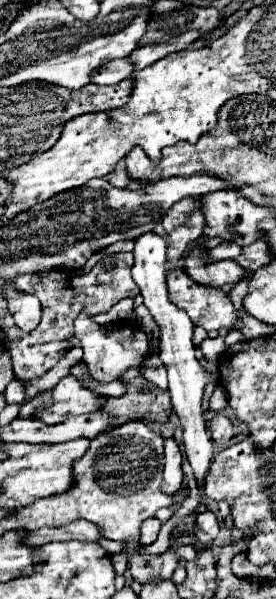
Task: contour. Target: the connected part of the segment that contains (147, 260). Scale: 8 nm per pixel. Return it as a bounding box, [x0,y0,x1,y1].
[133,232,219,488]

